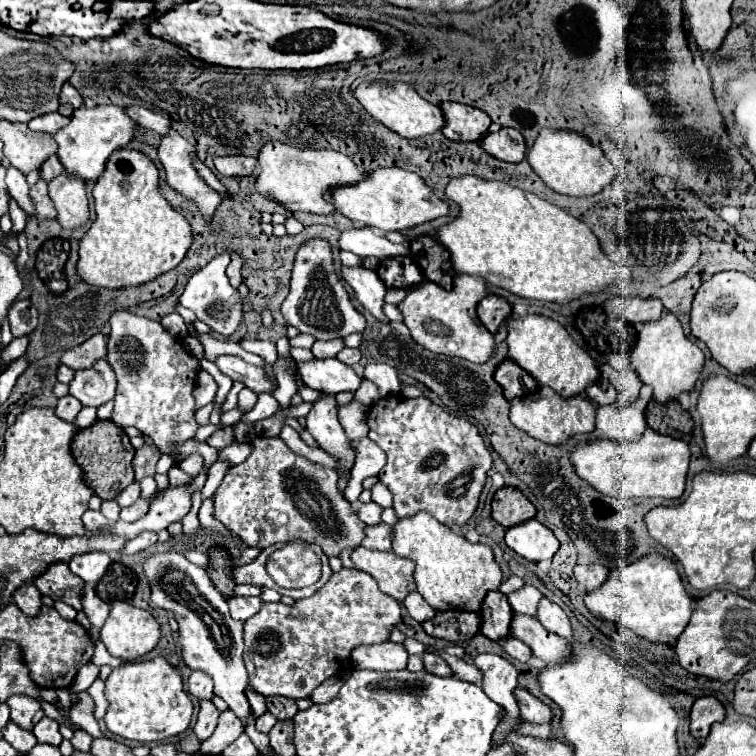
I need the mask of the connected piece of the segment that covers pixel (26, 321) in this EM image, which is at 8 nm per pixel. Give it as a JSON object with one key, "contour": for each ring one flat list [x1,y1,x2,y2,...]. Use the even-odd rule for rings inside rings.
{"contour":[[20,300,10,308,8,322,10,322,10,332,14,338,28,336,36,330,38,310,32,306,30,300]]}

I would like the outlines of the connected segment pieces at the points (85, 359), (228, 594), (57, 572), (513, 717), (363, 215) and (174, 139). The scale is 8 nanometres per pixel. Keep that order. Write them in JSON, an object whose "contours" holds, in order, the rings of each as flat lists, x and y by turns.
{"contours":[[[96,334,96,336,88,338,84,344,66,352,62,356,62,364,66,364,72,370,92,368,92,364,96,364,96,360,106,358,106,342,108,340,104,334]],[[214,544,210,550,208,550,208,566,206,566,206,572,212,580,212,584,216,584,216,590,226,598,230,600,234,596,234,586,236,582,232,580,232,568,234,568,234,562,232,562,232,556,230,552,226,550,226,546,220,546,220,544]],[[66,562,52,564,44,574,34,580,34,586,50,596,52,600,62,600,70,604,74,610,82,610,82,594,84,594,84,580,80,580]],[[476,656,474,664,484,674,484,682,482,682,484,692,506,710,504,720,496,726,492,734,492,744,504,744,508,728,512,728,512,724,516,724,516,720,520,718,520,710,514,696,518,672,508,660,500,656]],[[380,168,370,174,372,176,368,176,366,180,354,186,334,188,326,196,336,206,336,210,350,218,352,222,358,222,362,226,374,226,384,232,388,230,402,232,406,228,414,228,440,216,448,216,448,204,440,200,414,172,402,168]],[[172,130,168,136,162,138,162,144,160,144,160,148,158,148,158,158,160,158,160,162,162,162,164,170,166,170,166,184,168,184,172,190,176,190,178,194,182,194,184,198,196,202,196,206,198,206,198,210,200,210,200,214,202,214,202,218,204,218,204,222,206,222,206,226,208,226,208,230,210,230,212,216,214,216,216,208,222,204,222,198,220,198,220,194,216,194,216,192,204,182,204,178,200,178,198,170,194,168,194,160,196,160,196,152,194,152,194,150,196,150,196,148,194,148,192,144,188,144,188,140,184,140,178,132]]]}

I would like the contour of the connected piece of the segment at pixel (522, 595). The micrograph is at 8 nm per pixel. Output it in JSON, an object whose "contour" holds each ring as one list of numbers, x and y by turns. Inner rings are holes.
{"contour":[[524,586,522,590,508,594,508,602,516,614,534,616,534,618,536,618,536,608,540,600,542,600,542,592,536,590,534,586]]}

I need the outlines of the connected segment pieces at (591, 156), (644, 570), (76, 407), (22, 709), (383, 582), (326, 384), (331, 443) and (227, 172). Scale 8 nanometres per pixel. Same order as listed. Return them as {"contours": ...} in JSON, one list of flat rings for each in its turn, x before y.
{"contours":[[[542,130,528,152,528,162,548,188,566,196,594,196,618,174,600,146,592,144,582,134,568,130]],[[658,554,644,556,634,564,612,570,604,586,586,594,584,602,596,618,628,628,638,636,660,644,674,644,688,626,692,614,692,598,684,590,674,562]],[[68,394,68,396,64,396,64,398,58,400,56,416,62,418,62,420,66,420,66,422,72,422,76,418,76,414,80,412,80,408,82,408,82,404,74,396]],[[16,694,16,696,10,696,6,700,6,704,10,706,10,720,14,724,18,724,20,728,26,728,26,730,34,728,34,720,32,718,40,710,40,702,36,702,30,696]],[[360,546,352,552,352,562,358,570,372,574,382,592,394,596,394,600,398,602,402,602,404,596,408,596,408,592,416,590,412,576,414,572,412,560,404,560,394,552,366,550]],[[312,358,308,362,296,362,296,372,298,372,298,376,300,376,300,380,302,380,304,386,308,386,312,390,326,392,326,394,338,394,338,392,346,392,346,390,356,392,358,386,360,386,360,382,362,382,362,378,356,376,354,368,342,364,338,358,324,358,324,360]],[[332,396,314,402,310,414,306,416,306,430,312,434,318,448,336,460,336,470,350,476,354,450,348,436,344,434,344,428,338,422,336,400]],[[224,156,216,158,214,164,222,176,252,176,258,168,258,160,252,156]]]}

